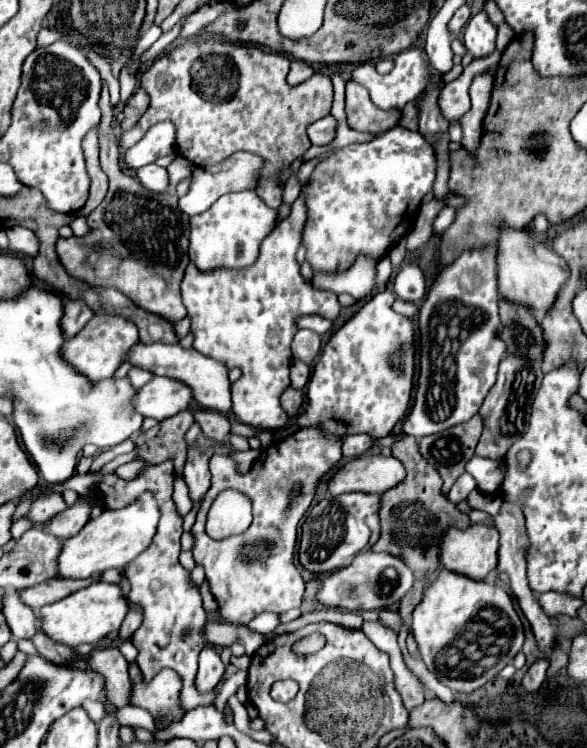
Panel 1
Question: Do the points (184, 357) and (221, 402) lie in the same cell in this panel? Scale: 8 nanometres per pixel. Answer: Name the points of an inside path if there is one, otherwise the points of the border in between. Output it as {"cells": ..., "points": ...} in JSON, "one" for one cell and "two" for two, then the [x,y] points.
{"cells":"one","points":[[202,372]]}

